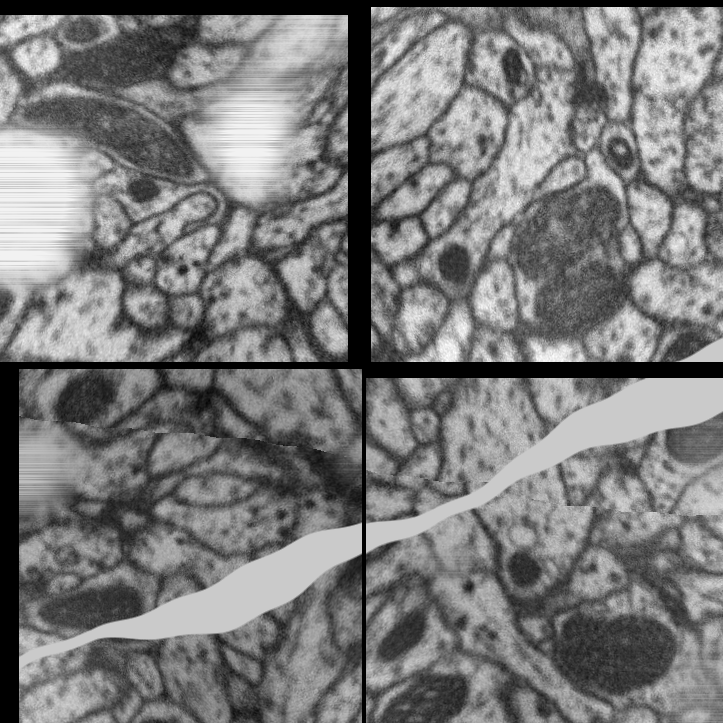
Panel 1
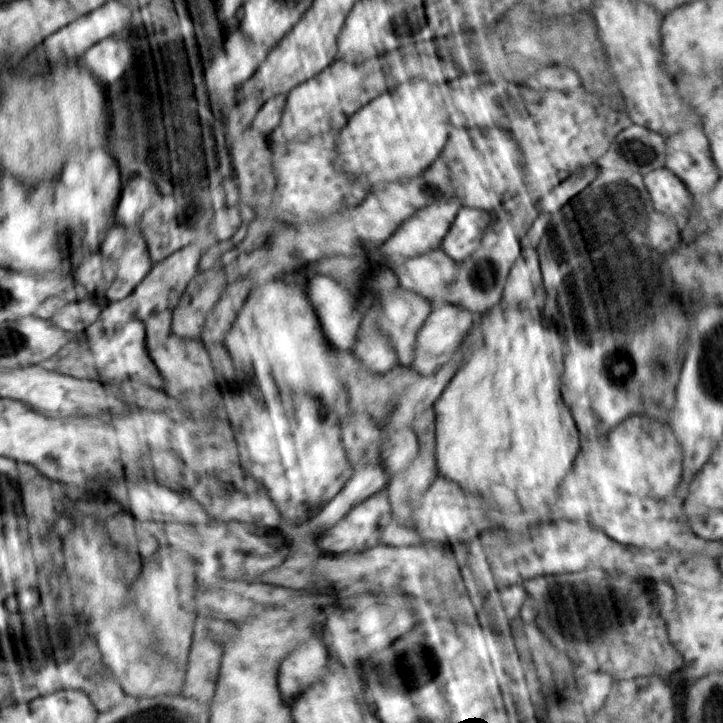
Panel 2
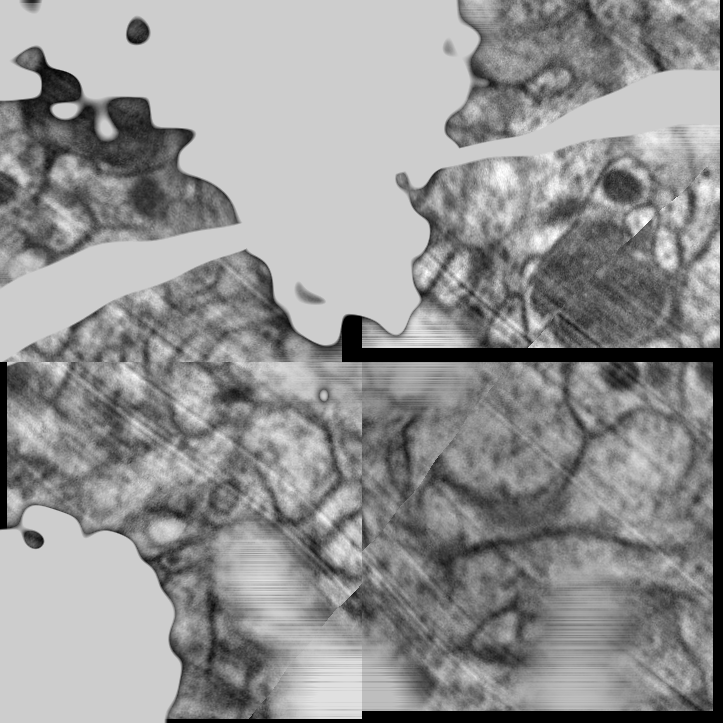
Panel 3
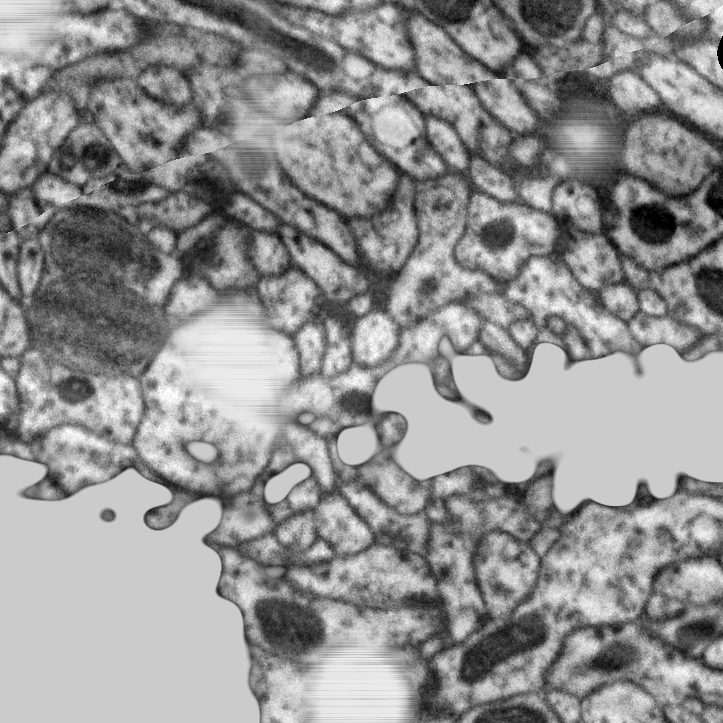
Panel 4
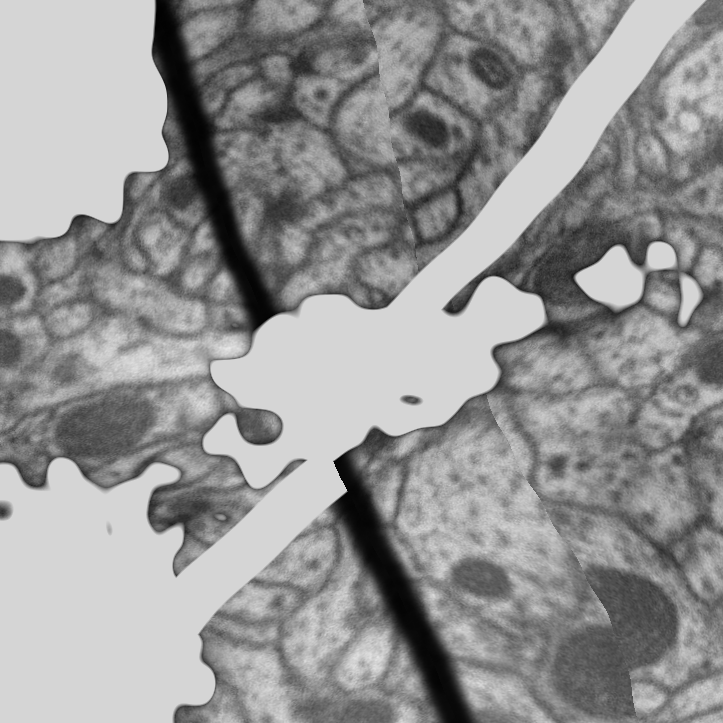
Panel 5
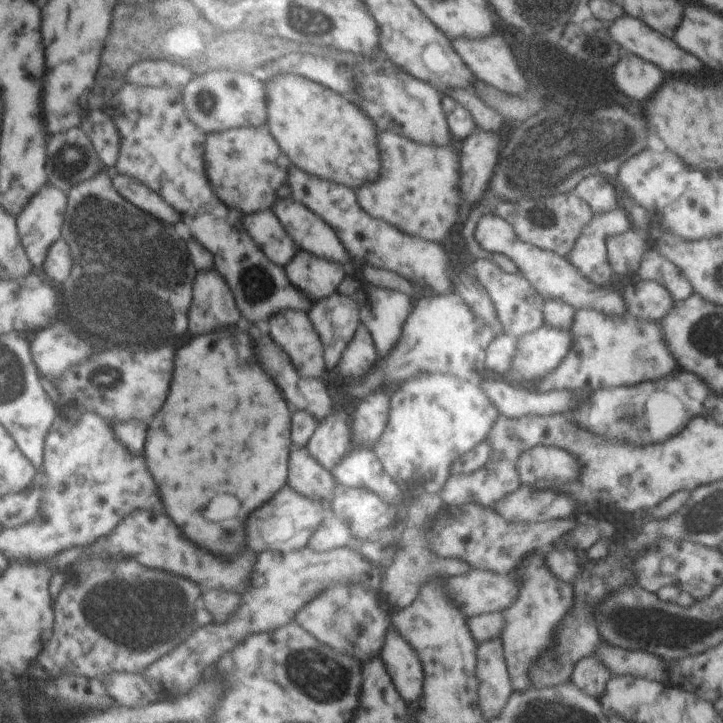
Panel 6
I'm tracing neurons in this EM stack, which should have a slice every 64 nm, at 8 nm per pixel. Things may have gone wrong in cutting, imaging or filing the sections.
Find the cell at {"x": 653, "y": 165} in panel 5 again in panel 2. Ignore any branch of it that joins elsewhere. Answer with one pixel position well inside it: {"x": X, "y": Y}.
{"x": 637, "y": 151}

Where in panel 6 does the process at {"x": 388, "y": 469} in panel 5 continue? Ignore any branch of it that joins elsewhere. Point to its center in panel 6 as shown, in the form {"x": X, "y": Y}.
{"x": 305, "y": 476}

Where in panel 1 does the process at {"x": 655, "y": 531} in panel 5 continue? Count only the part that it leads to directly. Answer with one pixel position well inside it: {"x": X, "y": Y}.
{"x": 704, "y": 552}

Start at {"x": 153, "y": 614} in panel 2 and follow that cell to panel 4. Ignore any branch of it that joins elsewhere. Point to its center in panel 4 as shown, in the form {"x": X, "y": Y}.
{"x": 506, "y": 571}

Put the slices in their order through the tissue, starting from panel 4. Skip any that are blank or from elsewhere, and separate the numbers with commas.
4, 3, 2, 6, 1, 5

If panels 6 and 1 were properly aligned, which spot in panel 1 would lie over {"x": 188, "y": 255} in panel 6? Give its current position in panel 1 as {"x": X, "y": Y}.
{"x": 518, "y": 235}

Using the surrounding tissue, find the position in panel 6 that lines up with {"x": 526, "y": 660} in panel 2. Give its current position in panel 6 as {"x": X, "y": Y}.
{"x": 204, "y": 663}

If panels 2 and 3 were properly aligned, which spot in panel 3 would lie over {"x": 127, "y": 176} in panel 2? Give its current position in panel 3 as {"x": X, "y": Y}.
{"x": 54, "y": 151}

